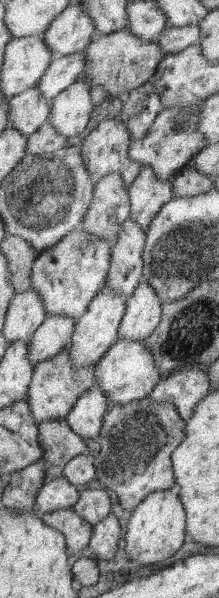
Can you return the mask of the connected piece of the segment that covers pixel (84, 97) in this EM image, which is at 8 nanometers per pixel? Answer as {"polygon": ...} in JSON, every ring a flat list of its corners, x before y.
{"polygon":[[79,79,51,101,49,121,64,135,75,137,87,129,91,113,95,111,91,84]]}

